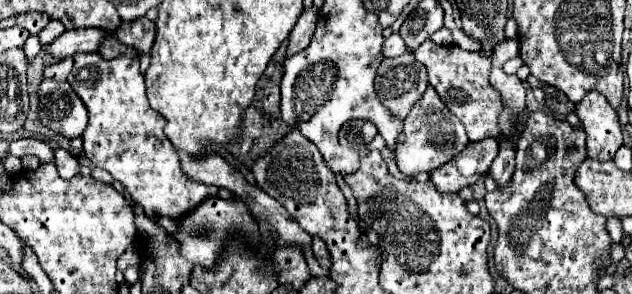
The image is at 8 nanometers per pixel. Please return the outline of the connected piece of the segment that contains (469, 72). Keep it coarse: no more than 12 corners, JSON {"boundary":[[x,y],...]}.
{"boundary":[[424,41],[414,57],[470,141],[498,137],[490,59]]}

